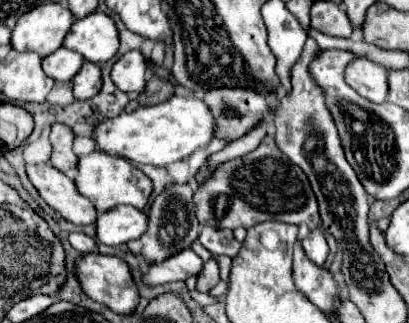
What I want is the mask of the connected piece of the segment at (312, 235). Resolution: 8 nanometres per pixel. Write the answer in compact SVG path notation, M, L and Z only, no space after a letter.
M311 230L311 232L301 240L301 246L303 246L303 250L305 250L305 254L307 254L307 258L309 258L311 262L315 262L315 264L319 264L319 266L325 262L329 248L327 248L327 242L325 242L325 236L323 236L321 230Z

